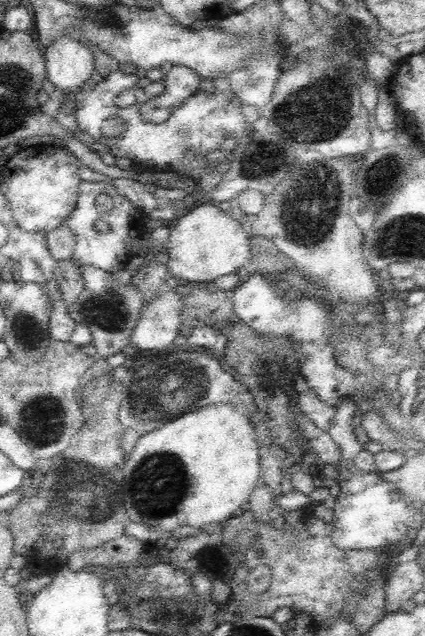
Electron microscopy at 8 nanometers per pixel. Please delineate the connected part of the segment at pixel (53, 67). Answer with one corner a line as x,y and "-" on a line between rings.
71,36
55,39
43,53
47,80
65,94
83,87
95,71
91,51

